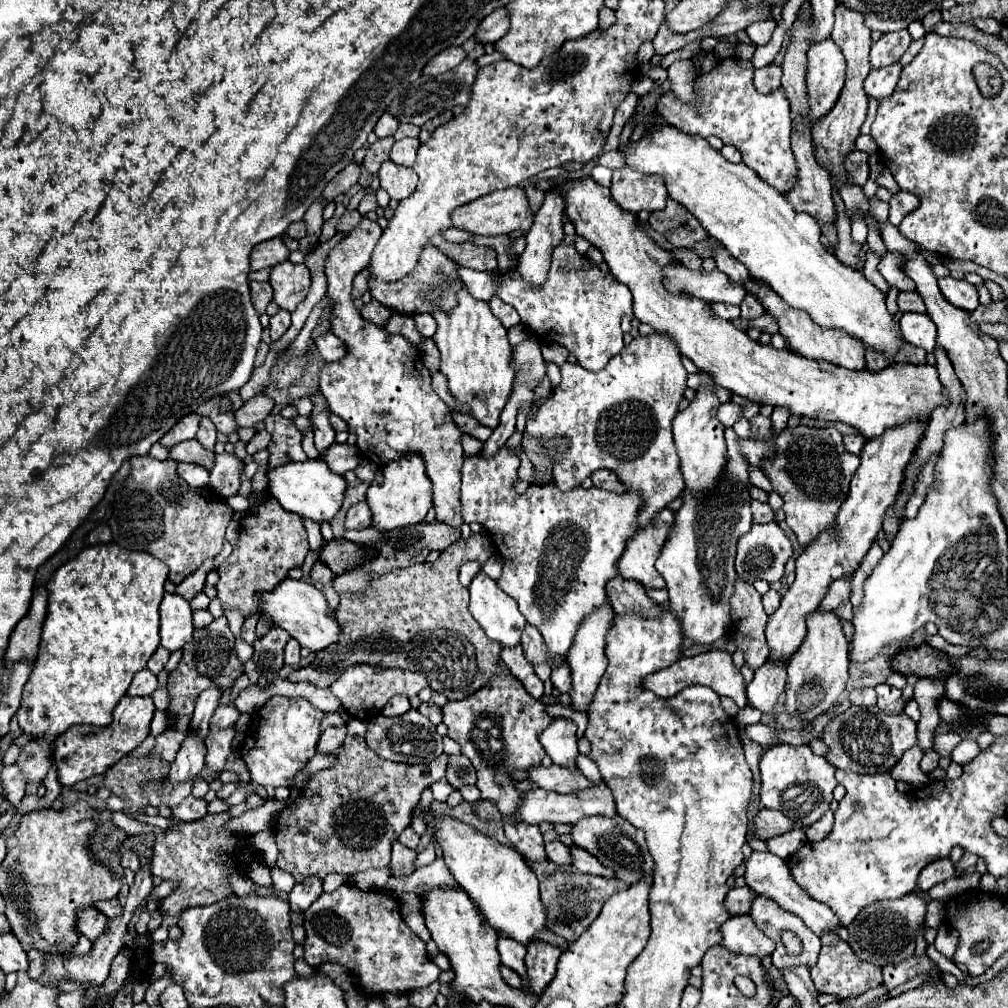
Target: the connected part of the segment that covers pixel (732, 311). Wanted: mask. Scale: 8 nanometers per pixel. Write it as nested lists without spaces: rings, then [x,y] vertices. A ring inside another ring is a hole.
[[[710,304],[710,308],[718,318],[724,318],[724,320],[734,320],[734,318],[740,317],[740,307],[736,305]]]

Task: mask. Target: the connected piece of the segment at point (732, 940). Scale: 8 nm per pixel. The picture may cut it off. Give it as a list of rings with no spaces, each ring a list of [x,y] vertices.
[[[750,914],[730,916],[722,924],[720,932],[724,936],[722,946],[736,954],[754,954],[758,958],[764,958],[776,948],[776,944],[762,930],[756,930]]]

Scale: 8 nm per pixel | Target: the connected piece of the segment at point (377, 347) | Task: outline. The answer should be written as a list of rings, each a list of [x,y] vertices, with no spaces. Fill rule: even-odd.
[[[362,216],[360,224],[348,232],[326,258],[328,296],[336,300],[330,312],[332,332],[344,340],[348,352],[342,360],[324,364],[320,370],[320,390],[334,414],[348,422],[348,432],[358,436],[362,456],[378,468],[396,462],[406,454],[418,454],[426,464],[426,474],[432,480],[432,506],[436,520],[460,528],[460,466],[462,466],[462,432],[450,416],[450,408],[434,394],[430,372],[422,364],[420,352],[400,334],[390,334],[384,328],[364,320],[356,312],[350,298],[354,276],[370,262],[372,250],[382,236],[378,222]]]

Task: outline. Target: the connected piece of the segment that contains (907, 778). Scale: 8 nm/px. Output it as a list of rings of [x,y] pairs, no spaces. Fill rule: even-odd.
[[[912,746],[912,750],[906,750],[904,756],[900,758],[900,762],[890,770],[892,778],[904,780],[904,782],[914,784],[914,786],[928,784],[928,776],[918,766],[922,756],[924,756],[924,752],[920,752],[920,746]]]

